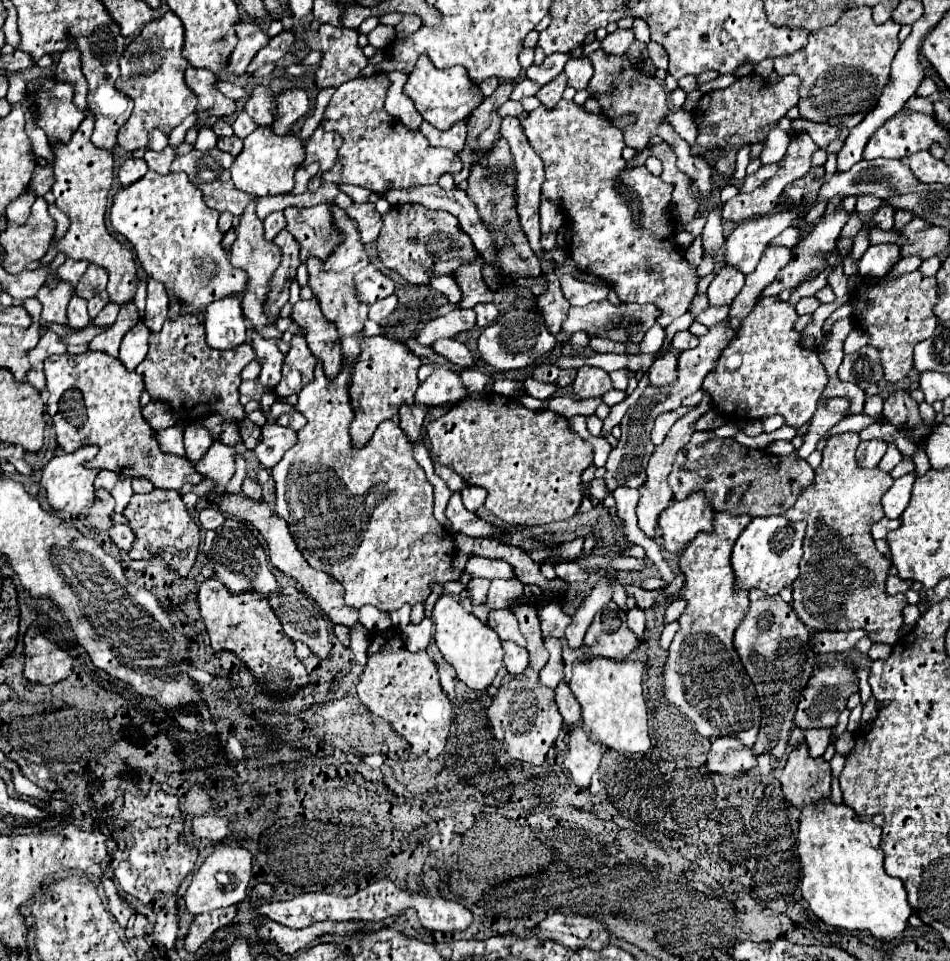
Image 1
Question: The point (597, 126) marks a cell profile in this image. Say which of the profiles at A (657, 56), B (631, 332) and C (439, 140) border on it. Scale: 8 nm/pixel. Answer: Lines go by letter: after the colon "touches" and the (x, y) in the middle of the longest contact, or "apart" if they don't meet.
A: apart
B: touches (646, 303)
C: apart

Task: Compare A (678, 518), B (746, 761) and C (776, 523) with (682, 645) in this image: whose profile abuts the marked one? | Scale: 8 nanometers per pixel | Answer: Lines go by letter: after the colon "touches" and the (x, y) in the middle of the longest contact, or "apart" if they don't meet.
A: touches (700, 532)
B: touches (737, 738)
C: touches (730, 560)

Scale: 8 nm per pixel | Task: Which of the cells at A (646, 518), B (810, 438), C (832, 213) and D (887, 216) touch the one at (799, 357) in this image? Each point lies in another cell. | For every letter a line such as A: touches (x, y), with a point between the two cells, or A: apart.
A: touches (710, 398)
B: touches (813, 412)
C: touches (769, 295)
D: apart

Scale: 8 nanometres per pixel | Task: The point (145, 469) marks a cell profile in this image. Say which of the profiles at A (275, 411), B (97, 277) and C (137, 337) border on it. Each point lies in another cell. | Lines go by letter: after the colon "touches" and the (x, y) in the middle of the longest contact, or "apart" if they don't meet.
A: apart
B: apart
C: touches (125, 365)

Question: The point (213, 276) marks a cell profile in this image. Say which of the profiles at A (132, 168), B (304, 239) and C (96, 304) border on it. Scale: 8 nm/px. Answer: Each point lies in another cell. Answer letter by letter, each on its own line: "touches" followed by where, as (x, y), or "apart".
A: touches (135, 180)
B: apart
C: apart

